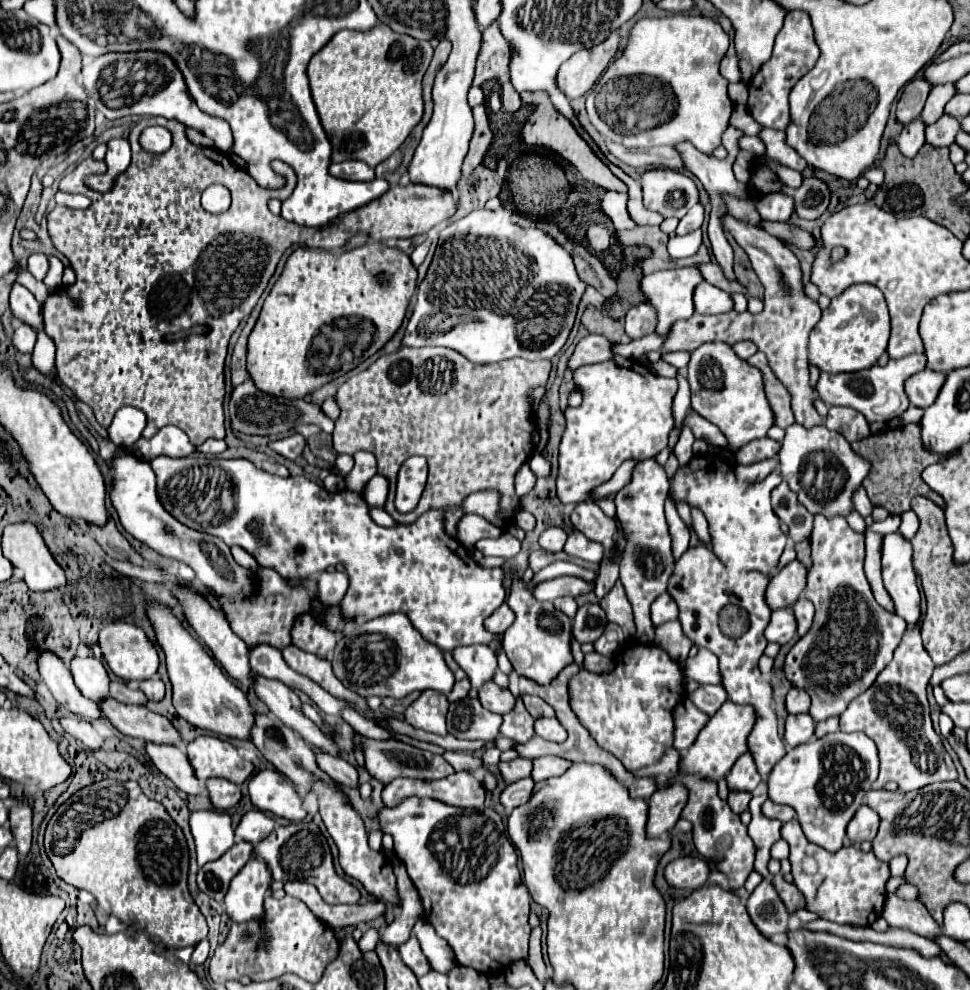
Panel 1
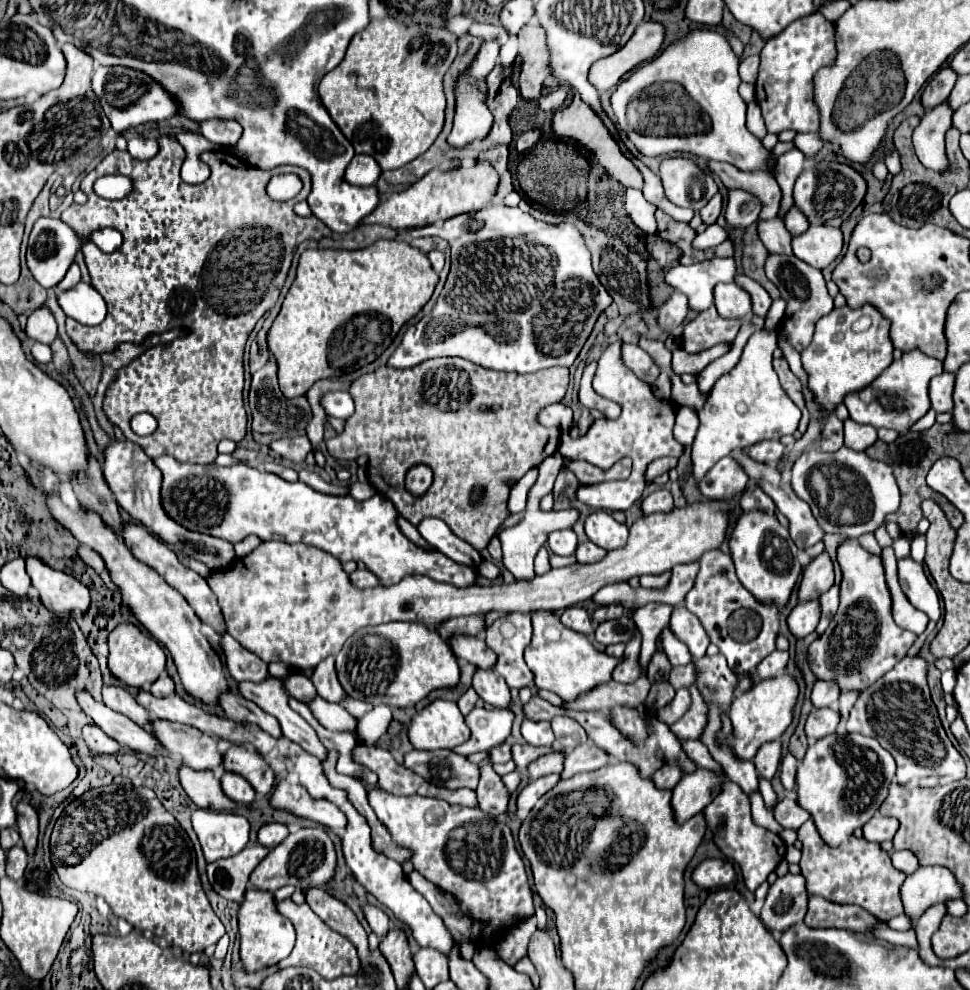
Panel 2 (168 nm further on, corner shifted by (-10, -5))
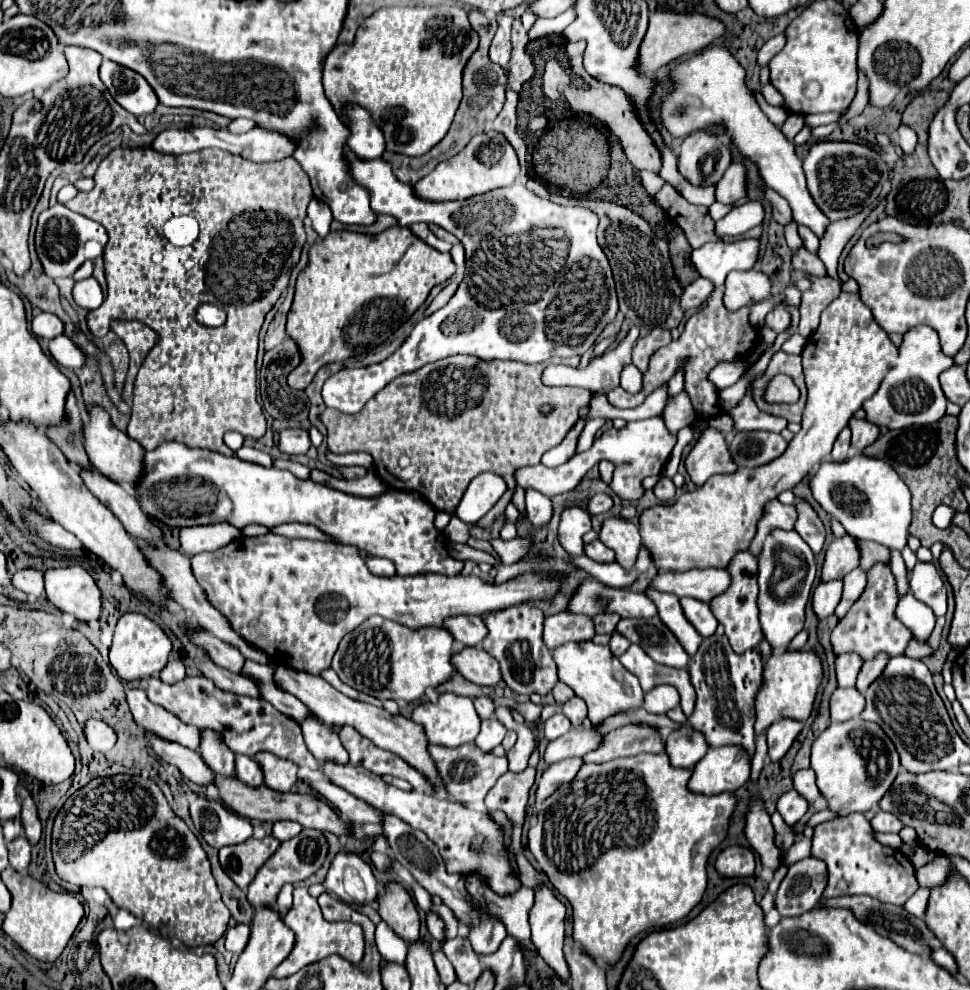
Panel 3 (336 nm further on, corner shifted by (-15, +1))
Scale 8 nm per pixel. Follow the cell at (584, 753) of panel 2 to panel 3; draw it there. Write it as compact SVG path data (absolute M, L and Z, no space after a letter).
M628 725L620 727L608 733L608 739L600 743L596 751L590 751L584 755L584 763L606 763L618 757L632 757L638 753L660 753L664 749L664 741L658 731L654 731L650 725Z

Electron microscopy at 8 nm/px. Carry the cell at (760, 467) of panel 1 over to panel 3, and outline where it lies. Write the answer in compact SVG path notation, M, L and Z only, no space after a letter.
M778 499L768 501L766 507L764 507L764 515L760 517L756 537L750 543L750 551L754 555L758 555L760 547L762 547L762 541L766 539L766 535L768 535L770 529L776 529L776 527L780 527L780 529L794 529L794 521L796 521L796 509L794 509L794 505L786 507Z

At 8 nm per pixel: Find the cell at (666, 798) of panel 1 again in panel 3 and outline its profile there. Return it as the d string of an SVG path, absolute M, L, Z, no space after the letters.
M728 745L708 749L708 753L694 765L688 789L698 795L734 793L750 775L750 759L744 749Z

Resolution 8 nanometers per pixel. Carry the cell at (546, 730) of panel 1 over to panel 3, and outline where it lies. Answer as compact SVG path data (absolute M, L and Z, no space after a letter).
M572 697L570 701L564 703L562 713L570 719L572 727L580 727L582 721L586 719L586 703L582 699L578 699L578 697Z

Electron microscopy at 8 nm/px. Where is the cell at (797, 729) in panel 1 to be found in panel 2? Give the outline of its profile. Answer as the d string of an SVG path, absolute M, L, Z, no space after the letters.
M823 707L823 709L813 709L809 719L807 719L807 725L805 725L805 733L811 741L817 741L829 733L835 733L837 725L841 721L841 715L839 711L835 709L829 709L829 707Z

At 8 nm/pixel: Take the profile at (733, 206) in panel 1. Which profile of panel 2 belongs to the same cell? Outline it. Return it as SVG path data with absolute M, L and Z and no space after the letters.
M769 219L759 221L759 237L767 245L769 253L777 255L793 255L791 251L791 233L785 229L785 223L781 219Z

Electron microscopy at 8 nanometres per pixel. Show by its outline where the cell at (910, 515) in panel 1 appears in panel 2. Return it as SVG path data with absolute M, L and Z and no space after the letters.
M923 535L911 543L911 559L915 559L917 563L923 563L925 559L925 537Z

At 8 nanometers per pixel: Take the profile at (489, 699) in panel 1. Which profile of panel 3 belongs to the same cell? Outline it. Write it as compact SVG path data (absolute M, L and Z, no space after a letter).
M464 647L458 655L452 657L454 667L468 681L484 687L496 687L502 681L500 663L492 659L482 647Z

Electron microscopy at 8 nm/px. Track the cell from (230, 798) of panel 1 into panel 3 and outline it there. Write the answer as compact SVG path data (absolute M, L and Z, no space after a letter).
M236 755L236 779L246 783L248 787L260 787L264 783L258 763L246 755Z

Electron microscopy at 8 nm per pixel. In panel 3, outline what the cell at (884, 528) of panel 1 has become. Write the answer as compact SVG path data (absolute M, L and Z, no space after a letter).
M940 505L936 511L934 511L934 515L932 515L932 523L936 525L936 527L940 527L940 529L946 529L950 523L950 515L954 513L954 509L950 509L950 507L946 507L946 505Z

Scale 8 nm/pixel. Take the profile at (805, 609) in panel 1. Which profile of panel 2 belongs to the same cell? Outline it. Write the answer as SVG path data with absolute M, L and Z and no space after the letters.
M835 583L827 593L823 593L823 597L819 597L821 601L821 621L817 625L817 633L825 633L825 629L829 627L837 607L839 607L839 583Z

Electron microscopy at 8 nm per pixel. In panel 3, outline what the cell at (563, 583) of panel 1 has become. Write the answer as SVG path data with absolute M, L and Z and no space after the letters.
M692 569L684 573L658 573L646 589L658 589L662 593L674 593L676 597L694 597L698 601L710 601L726 591L730 575L724 569Z

